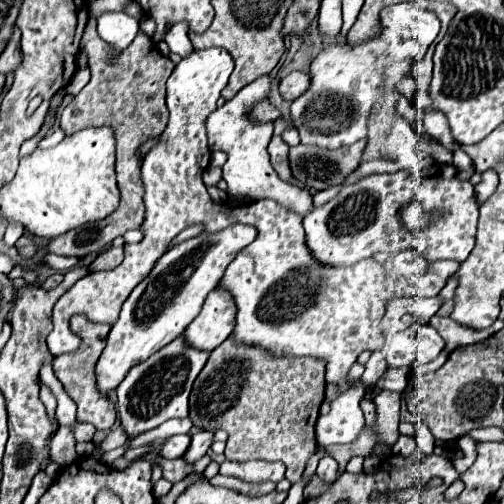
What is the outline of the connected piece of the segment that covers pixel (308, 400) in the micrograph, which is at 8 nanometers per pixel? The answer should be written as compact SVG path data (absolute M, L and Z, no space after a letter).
M226 339L220 347L210 351L210 357L194 381L194 389L190 393L190 421L208 431L224 429L228 433L226 443L226 459L230 461L282 461L286 465L286 479L290 483L298 483L304 477L304 469L308 459L316 453L318 441L314 433L314 425L318 419L320 405L324 401L324 361L316 361L312 357L302 359L274 359L264 353L264 349L256 349L250 345L236 345L232 339Z

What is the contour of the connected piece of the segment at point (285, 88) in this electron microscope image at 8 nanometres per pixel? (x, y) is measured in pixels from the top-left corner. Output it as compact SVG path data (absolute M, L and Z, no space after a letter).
M292 71L290 75L286 75L280 83L280 93L284 99L294 101L296 97L300 97L300 93L308 91L310 85L310 75L304 71Z

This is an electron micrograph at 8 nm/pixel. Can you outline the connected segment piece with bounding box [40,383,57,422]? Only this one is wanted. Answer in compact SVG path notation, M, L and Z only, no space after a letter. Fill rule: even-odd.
M40 383L40 387L42 387L42 389L40 389L40 400L44 403L50 419L54 422L57 422L55 413L57 401L55 397L52 395L51 391L48 389L48 387L44 387L42 383Z

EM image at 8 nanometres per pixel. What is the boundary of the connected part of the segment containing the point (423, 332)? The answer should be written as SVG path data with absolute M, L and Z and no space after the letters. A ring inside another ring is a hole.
M422 325L418 327L418 335L414 341L414 353L416 353L416 363L418 365L426 365L430 361L434 361L438 357L438 353L442 351L444 341L438 335L438 331L430 325Z

